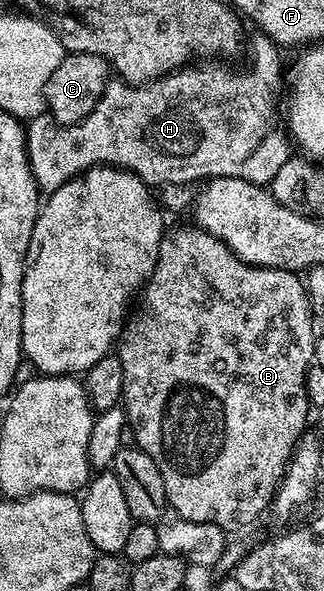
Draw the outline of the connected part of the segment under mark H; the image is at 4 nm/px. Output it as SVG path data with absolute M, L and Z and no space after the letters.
M256 34L253 40L251 37L250 48L251 44L252 57L248 60L248 69L246 69L245 72L235 72L234 69L227 68L224 64L219 64L219 62L224 63L219 59L208 58L205 64L193 63L191 66L185 66L175 72L169 72L168 75L163 76L160 80L153 80L151 84L133 86L124 83L124 81L119 78L112 78L109 79L108 84L105 86L98 106L94 106L94 110L86 118L82 118L82 122L78 122L77 124L52 123L49 117L44 114L27 121L28 157L30 158L32 173L36 179L36 185L40 187L41 193L50 194L54 190L61 188L67 180L73 180L76 176L80 176L83 172L88 171L89 168L97 166L126 168L128 171L134 173L135 176L139 176L140 179L149 186L155 186L155 184L157 184L157 186L166 184L187 184L192 186L195 185L195 180L204 182L209 178L219 178L222 176L242 179L248 183L261 186L271 185L274 174L278 174L278 170L282 170L282 166L290 159L290 152L288 152L288 144L290 148L289 137L287 135L284 137L278 129L272 128L272 111L276 108L276 95L278 95L279 92L281 95L282 89L286 84L286 64L280 61L281 49L278 47L276 41L270 39L268 36Z

